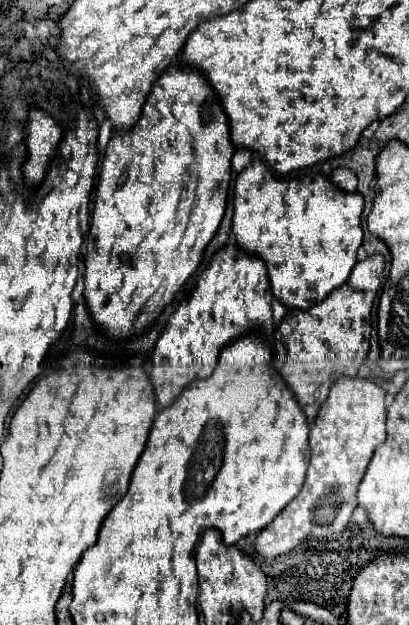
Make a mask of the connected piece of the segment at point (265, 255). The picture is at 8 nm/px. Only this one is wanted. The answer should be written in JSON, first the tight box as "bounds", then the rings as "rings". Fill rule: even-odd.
{"bounds":[232,159,364,309],"rings":[[[256,159],[236,177],[232,233],[242,251],[260,257],[266,263],[276,299],[286,309],[308,309],[310,305],[324,301],[330,291],[338,289],[338,285],[348,279],[352,267],[356,265],[356,251],[362,245],[362,209],[364,199],[360,193],[344,193],[336,189],[324,175],[314,173],[296,179],[274,177],[274,173]]]}

